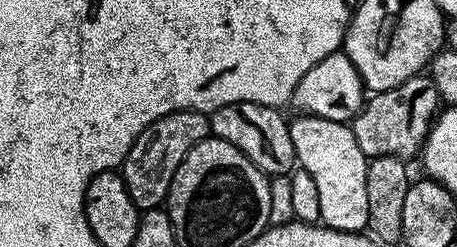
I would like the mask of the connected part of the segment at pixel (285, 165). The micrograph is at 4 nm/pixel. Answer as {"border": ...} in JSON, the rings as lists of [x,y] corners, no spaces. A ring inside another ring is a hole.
{"border":[[[230,102],[230,106],[216,108],[210,113],[210,132],[215,139],[230,142],[230,146],[234,146],[246,158],[250,158],[250,162],[254,162],[254,166],[261,168],[269,177],[287,176],[297,167],[297,162],[294,142],[288,129],[289,121],[284,120],[284,114],[279,108],[262,106],[254,102]]]}

